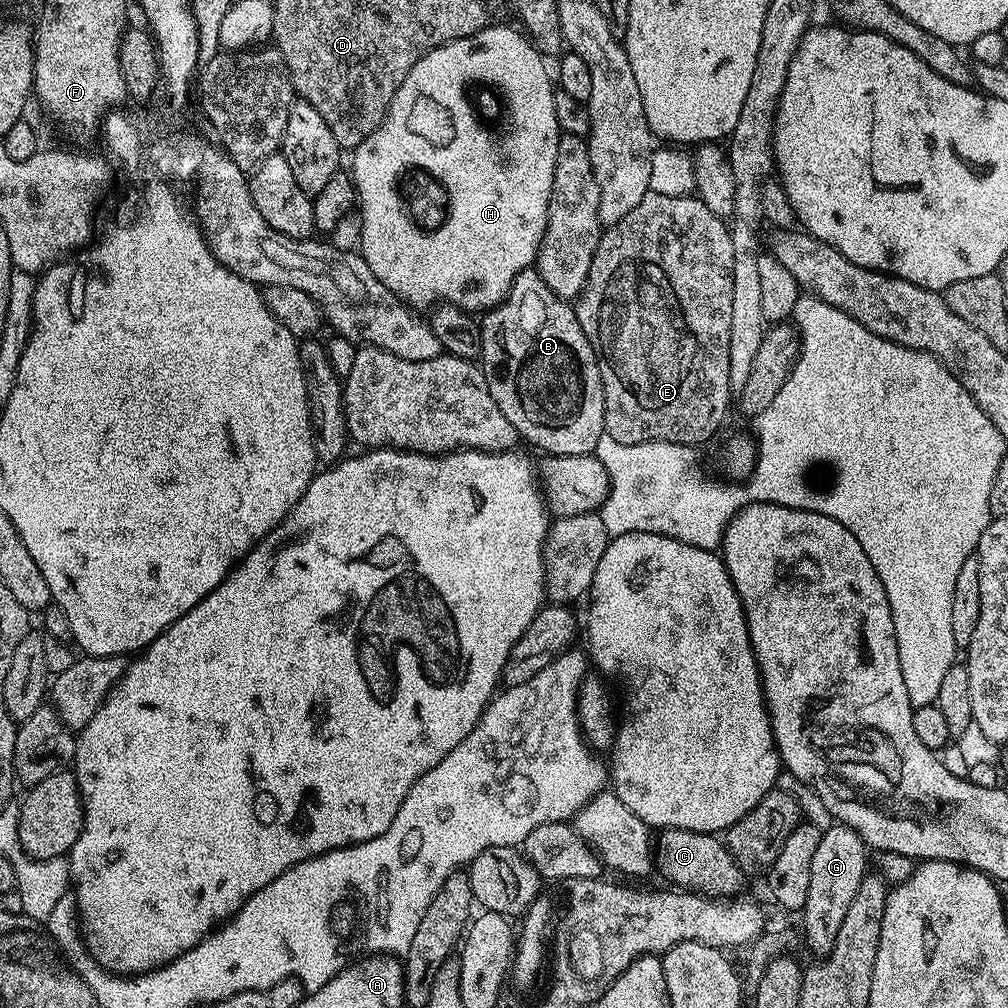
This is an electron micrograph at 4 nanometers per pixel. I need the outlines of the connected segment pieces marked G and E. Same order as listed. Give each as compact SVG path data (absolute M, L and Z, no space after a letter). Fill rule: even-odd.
M834 822L831 826L821 831L820 841L814 849L814 859L810 861L810 890L806 890L806 902L802 909L804 915L803 939L806 941L806 948L816 955L816 958L823 958L834 950L834 938L838 938L838 929L846 918L846 910L850 910L850 902L854 902L854 894L858 894L858 886L862 886L865 876L870 872L870 849L864 839L850 826Z
M651 190L622 218L622 222L603 229L590 262L590 274L586 278L574 307L585 338L596 355L598 370L602 374L604 391L604 431L614 442L637 444L651 440L665 440L675 444L704 444L724 424L728 416L728 403L733 403L734 389L730 378L730 313L734 299L734 242L729 225L716 216L695 195L671 196Z

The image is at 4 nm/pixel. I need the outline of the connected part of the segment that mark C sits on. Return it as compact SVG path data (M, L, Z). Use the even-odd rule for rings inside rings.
M665 828L663 831L659 833L655 837L654 840L654 868L657 873L661 872L662 875L665 876L666 879L669 880L669 885L675 886L680 890L687 890L690 892L698 892L709 898L731 898L737 893L741 891L740 888L744 884L744 880L746 880L745 873L741 872L740 867L736 865L736 860L732 857L731 854L728 853L728 845L725 843L723 839L719 835L713 834L711 832L691 832L690 830L686 830L685 828Z

